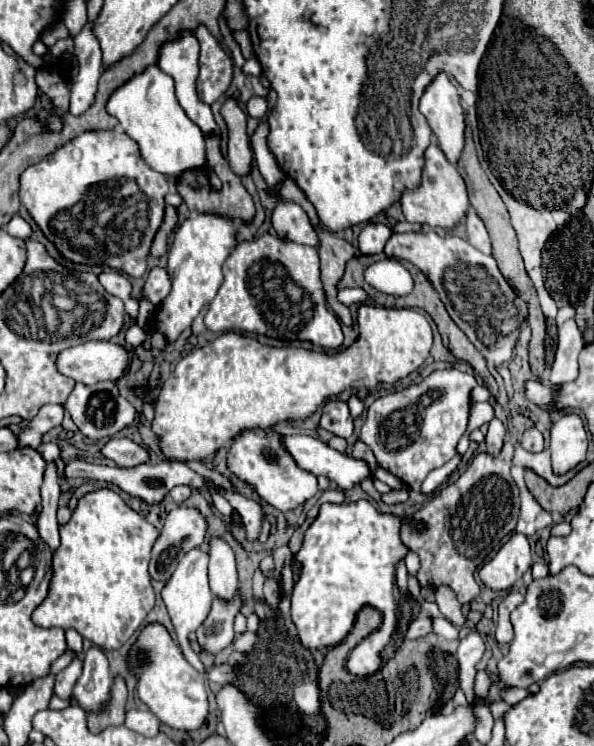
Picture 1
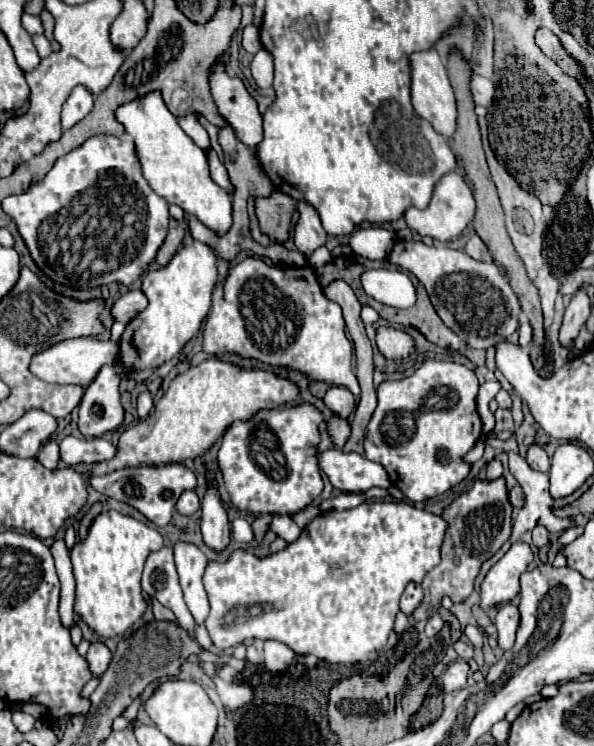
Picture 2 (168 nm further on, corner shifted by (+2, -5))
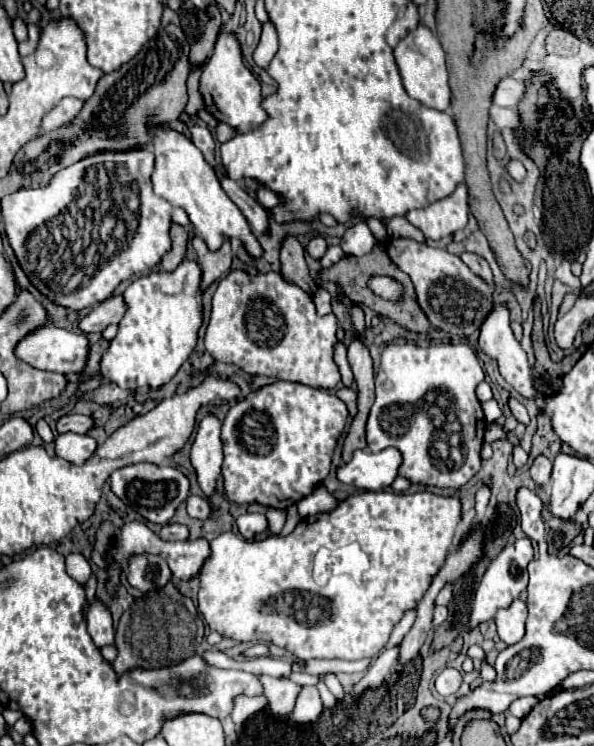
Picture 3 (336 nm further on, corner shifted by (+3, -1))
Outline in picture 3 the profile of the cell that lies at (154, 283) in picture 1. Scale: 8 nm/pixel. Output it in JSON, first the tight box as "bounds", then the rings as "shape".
{"bounds":[78,295,126,333],"shape":[[[114,295],[112,299],[96,305],[86,317],[80,319],[78,327],[82,333],[102,333],[110,323],[120,323],[124,317],[126,305],[122,295]]]}

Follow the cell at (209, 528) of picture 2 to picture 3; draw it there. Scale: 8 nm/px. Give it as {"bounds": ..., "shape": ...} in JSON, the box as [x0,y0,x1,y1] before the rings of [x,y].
{"bounds":[192,413,222,495],"shape":[[[208,413],[196,431],[196,439],[192,445],[192,465],[198,475],[198,483],[206,495],[216,489],[216,479],[220,477],[222,467],[222,443],[220,443],[220,419]]]}

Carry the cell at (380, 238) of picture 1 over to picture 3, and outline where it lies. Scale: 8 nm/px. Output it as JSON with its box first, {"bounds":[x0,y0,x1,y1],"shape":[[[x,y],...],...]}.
{"bounds":[340,221,376,257],"shape":[[[358,221],[356,225],[348,227],[340,241],[342,251],[346,255],[356,255],[356,257],[370,253],[374,245],[376,245],[376,237],[372,235],[372,231],[368,229],[368,225],[364,221]]]}

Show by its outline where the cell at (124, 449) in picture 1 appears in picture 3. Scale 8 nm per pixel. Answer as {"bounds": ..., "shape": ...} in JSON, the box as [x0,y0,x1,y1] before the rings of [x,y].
{"bounds":[54,433,96,465],"shape":[[[62,433],[56,437],[54,445],[56,455],[74,465],[82,465],[96,451],[96,441],[90,435],[78,433]]]}

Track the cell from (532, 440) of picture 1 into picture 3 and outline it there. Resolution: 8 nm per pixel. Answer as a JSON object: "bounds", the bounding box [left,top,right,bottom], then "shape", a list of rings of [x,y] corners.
{"bounds":[530,457,552,487],"shape":[[[536,457],[530,467],[530,475],[534,483],[540,487],[546,487],[550,483],[550,473],[552,473],[552,463],[546,457]]]}

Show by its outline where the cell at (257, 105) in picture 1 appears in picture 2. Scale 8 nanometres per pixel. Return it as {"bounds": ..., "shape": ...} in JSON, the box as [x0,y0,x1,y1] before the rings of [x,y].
{"bounds":[251,51,273,89],"shape":[[[257,51],[251,61],[251,73],[259,89],[269,89],[273,81],[273,59],[267,51]]]}

